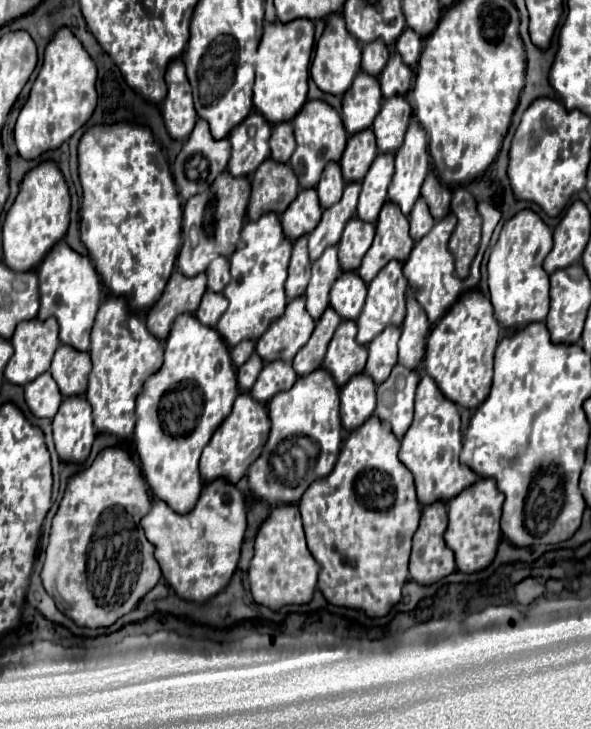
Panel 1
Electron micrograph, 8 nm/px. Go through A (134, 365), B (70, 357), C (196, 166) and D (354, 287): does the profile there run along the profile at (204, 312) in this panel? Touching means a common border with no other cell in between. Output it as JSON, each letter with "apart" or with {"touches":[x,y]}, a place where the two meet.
{"A":"apart","B":"apart","C":"apart","D":"apart"}

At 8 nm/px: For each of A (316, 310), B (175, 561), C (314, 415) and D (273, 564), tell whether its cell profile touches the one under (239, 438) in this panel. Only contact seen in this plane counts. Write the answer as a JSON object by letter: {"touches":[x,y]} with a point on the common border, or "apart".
{"A":"apart","B":{"touches":[221,479]},"C":{"touches":[266,439]},"D":"apart"}

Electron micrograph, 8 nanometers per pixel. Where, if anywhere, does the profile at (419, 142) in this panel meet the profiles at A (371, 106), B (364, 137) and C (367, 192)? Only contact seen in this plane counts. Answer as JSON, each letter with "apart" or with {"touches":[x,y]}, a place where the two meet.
{"A":"apart","B":"apart","C":{"touches":[391,178]}}

